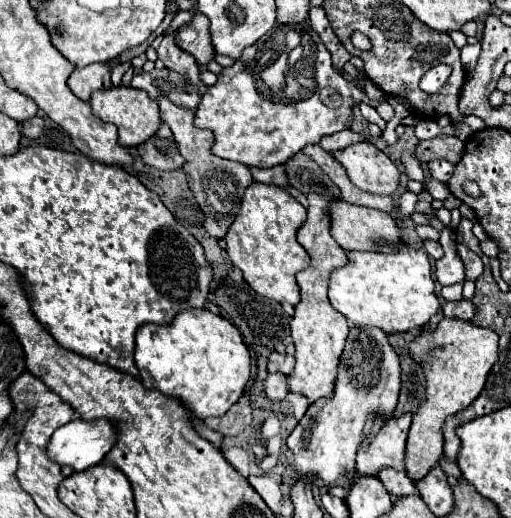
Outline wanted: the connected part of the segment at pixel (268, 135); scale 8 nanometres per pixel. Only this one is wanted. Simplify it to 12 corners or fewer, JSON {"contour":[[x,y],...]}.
{"contour":[[309,25],[297,101],[257,91],[261,45],[221,71],[195,125],[213,153],[249,167],[285,163],[349,129],[370,100],[333,67]]}

